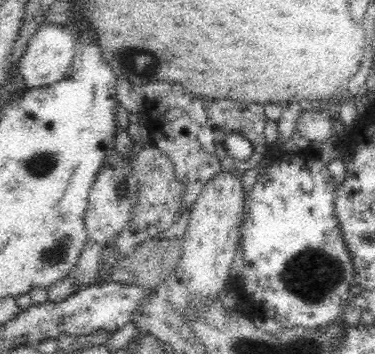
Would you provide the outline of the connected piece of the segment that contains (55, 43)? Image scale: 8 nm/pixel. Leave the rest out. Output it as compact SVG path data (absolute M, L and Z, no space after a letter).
M43 23L29 39L28 45L18 62L18 74L28 89L49 86L59 82L68 73L74 57L74 38L67 26Z

